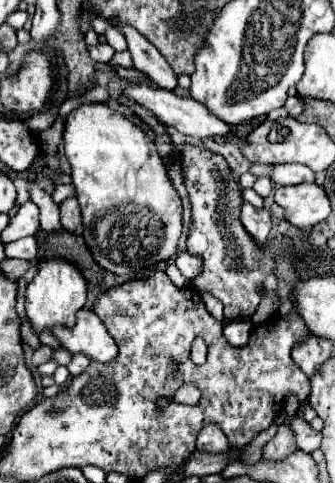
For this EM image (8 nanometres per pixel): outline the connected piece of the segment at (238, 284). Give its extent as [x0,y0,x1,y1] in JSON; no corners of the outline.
[180,145,274,321]

